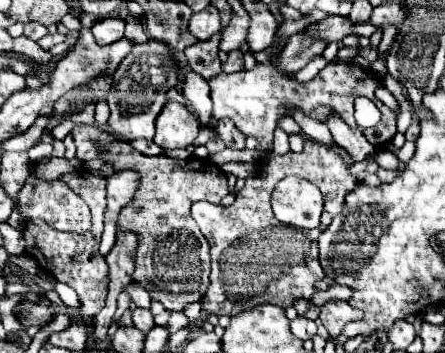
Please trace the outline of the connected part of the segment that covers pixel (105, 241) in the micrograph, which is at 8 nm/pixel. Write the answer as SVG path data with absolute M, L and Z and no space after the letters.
M125 170L107 178L107 207L105 211L105 230L101 234L99 252L105 256L115 242L115 226L121 209L132 199L139 185L137 172Z

